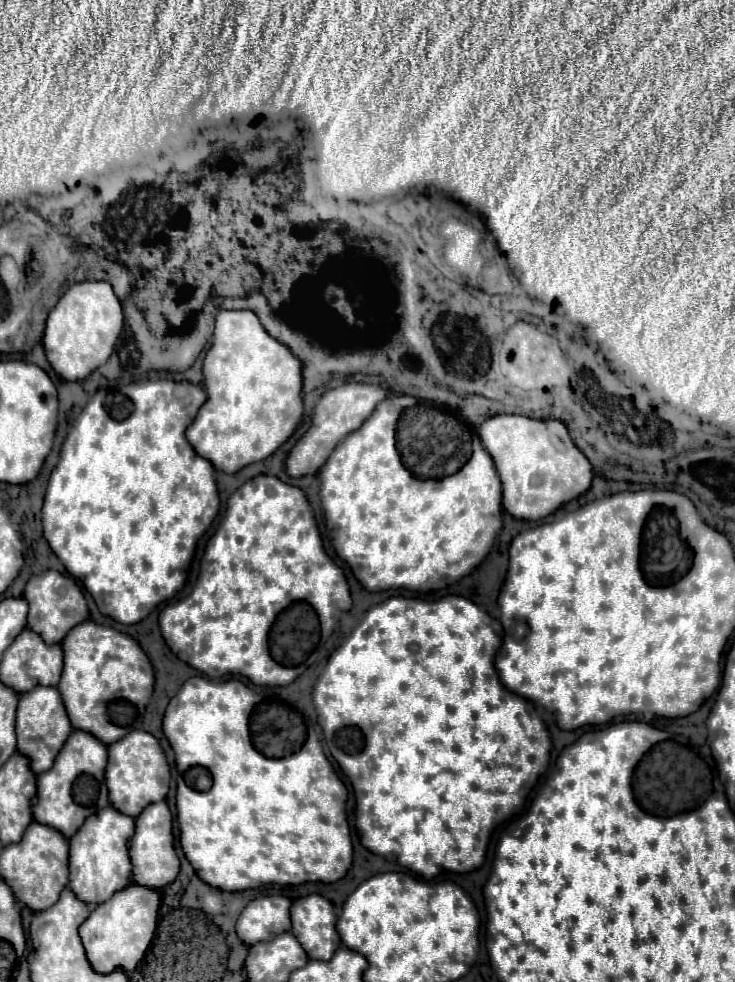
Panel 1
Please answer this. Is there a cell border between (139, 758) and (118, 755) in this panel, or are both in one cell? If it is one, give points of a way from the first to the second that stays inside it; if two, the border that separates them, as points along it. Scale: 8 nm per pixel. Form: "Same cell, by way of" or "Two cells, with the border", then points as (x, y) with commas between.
Same cell, by way of (128, 757)

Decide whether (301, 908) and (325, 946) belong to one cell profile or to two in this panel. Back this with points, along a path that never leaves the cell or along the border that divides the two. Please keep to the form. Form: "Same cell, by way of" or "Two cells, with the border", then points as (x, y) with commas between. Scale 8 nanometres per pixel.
Same cell, by way of (298, 929), (320, 944)

